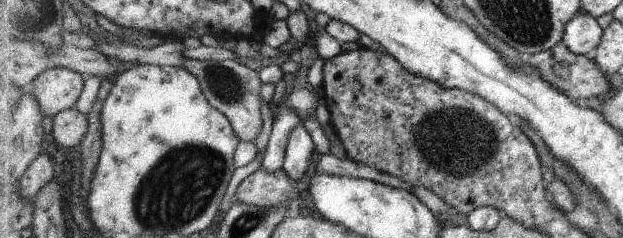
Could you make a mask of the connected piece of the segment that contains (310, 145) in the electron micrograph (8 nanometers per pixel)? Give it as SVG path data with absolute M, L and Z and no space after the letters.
M300 124L290 134L282 168L292 181L298 183L312 166L311 159L315 154L314 142L303 124Z

